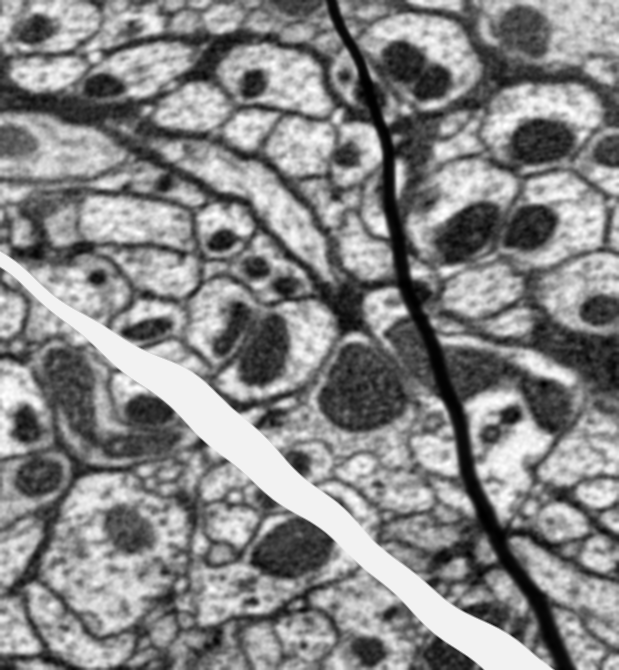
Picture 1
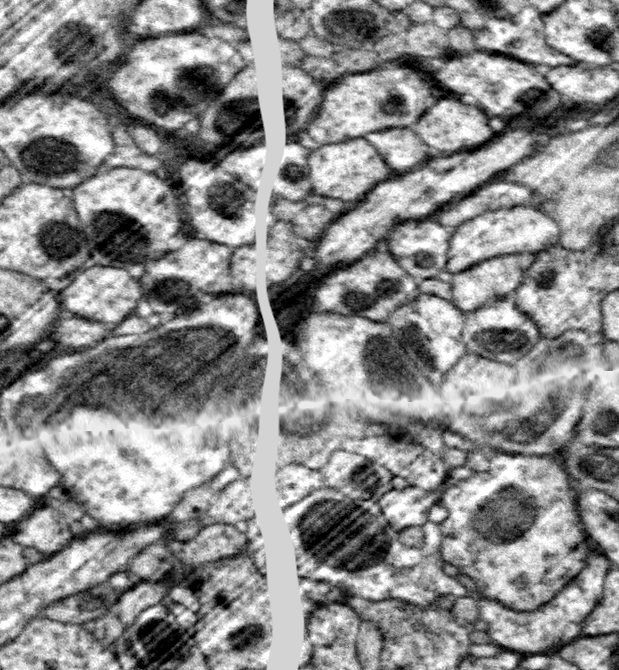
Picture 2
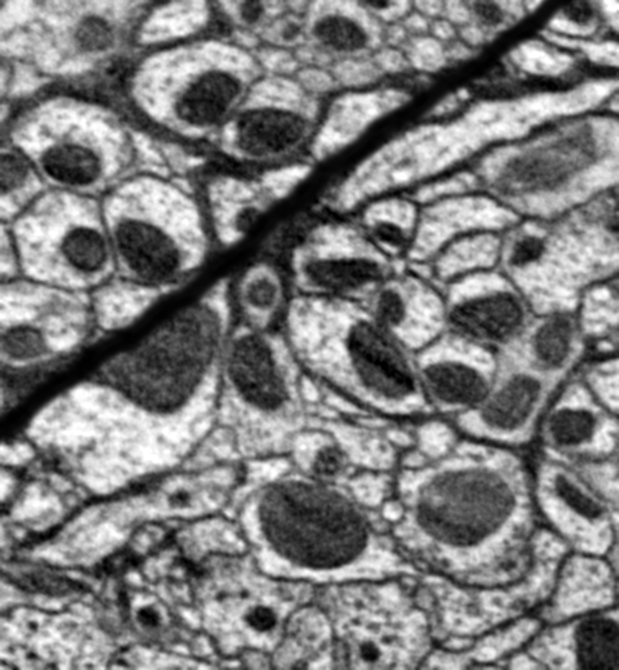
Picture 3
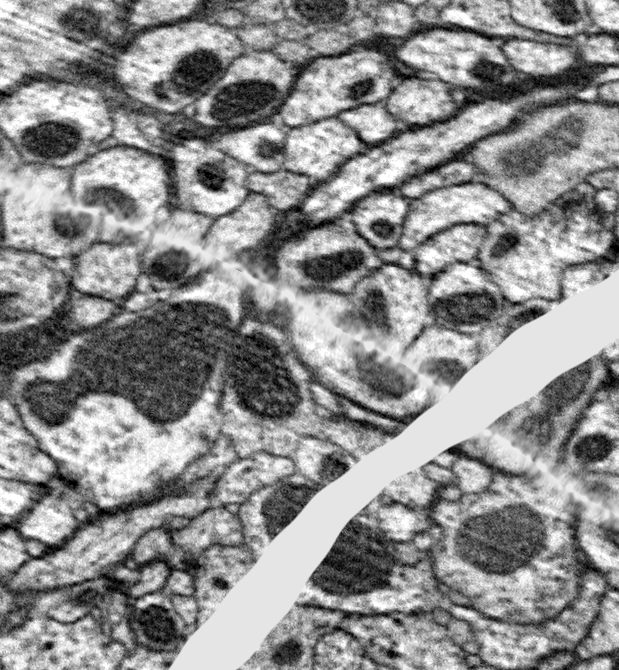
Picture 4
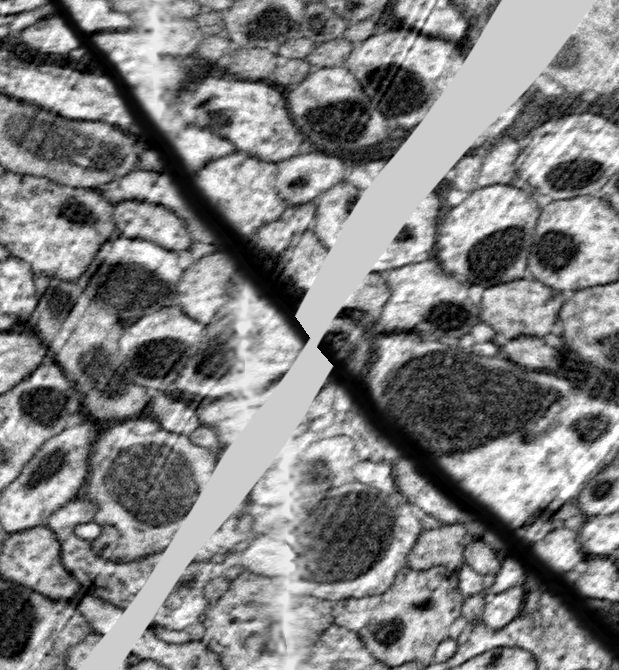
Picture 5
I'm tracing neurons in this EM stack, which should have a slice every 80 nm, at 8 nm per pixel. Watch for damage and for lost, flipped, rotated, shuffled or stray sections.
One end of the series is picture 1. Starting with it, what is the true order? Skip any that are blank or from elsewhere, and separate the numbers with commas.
1, 2, 4, 3, 5

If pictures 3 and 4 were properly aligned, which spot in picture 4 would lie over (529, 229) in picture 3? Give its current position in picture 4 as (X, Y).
(510, 215)

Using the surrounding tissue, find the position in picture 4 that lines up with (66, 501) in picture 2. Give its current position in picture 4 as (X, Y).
(71, 495)

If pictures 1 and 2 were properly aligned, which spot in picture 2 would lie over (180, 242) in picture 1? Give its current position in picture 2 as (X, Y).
(469, 261)

